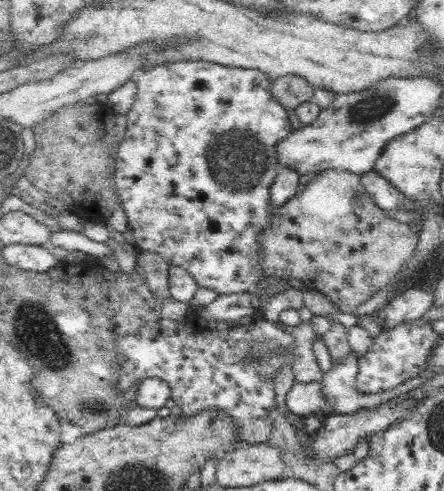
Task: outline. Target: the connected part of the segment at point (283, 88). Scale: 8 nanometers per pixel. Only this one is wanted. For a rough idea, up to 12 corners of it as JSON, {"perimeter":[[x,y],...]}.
{"perimeter":[[299,75],[272,82],[273,96],[287,112],[314,99],[314,85]]}

